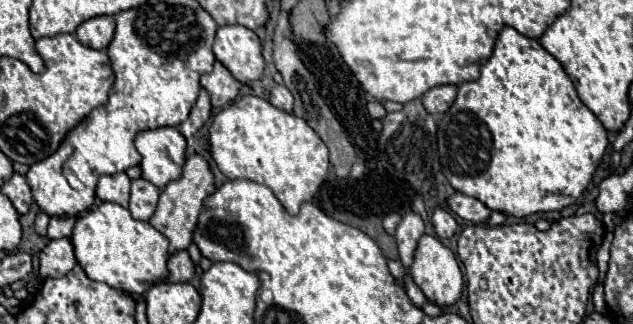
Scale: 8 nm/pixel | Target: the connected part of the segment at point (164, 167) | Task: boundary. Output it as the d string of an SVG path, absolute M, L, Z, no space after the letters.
M165 126L139 132L135 138L135 148L143 156L143 178L159 190L181 178L185 166L185 136L177 128Z

